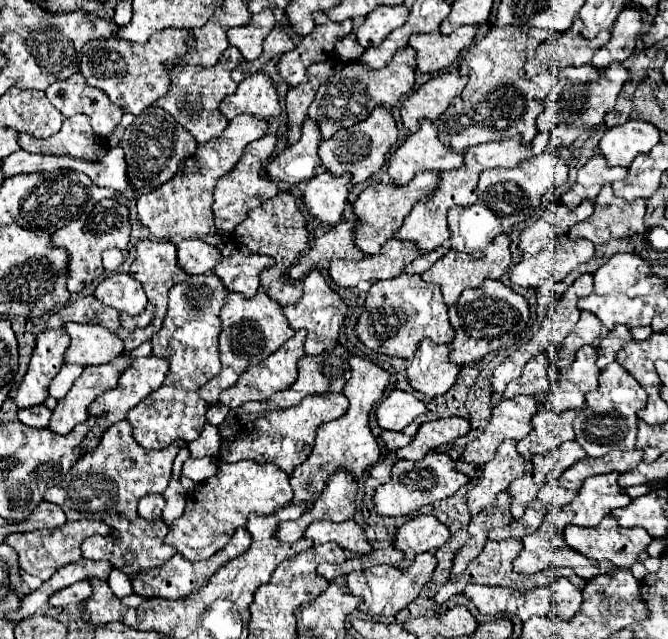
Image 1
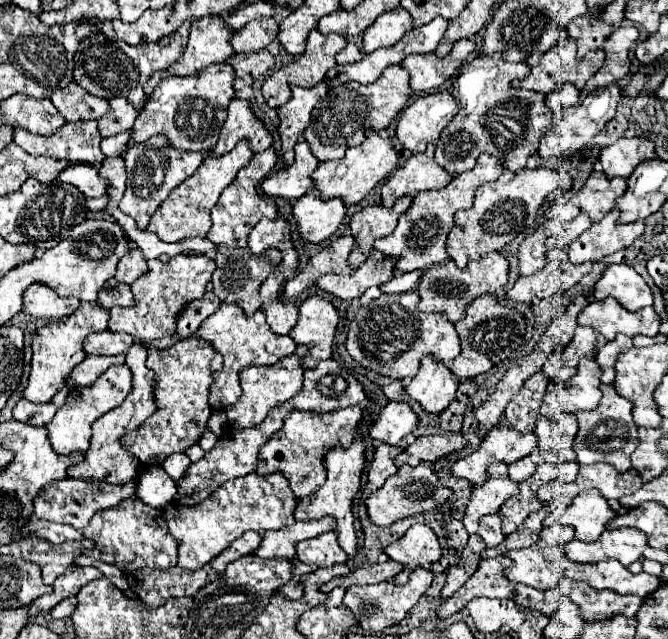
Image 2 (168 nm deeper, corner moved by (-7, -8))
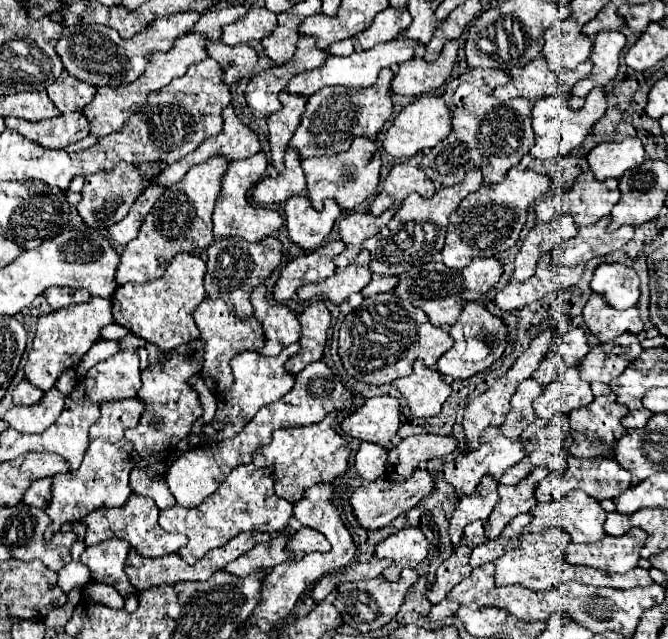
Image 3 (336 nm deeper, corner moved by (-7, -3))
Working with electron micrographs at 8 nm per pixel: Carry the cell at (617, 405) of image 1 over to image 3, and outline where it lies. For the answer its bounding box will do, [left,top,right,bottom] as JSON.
[568,382,626,458]

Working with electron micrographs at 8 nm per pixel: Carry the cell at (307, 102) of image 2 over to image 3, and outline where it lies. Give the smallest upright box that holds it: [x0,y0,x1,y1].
[268,92,306,172]

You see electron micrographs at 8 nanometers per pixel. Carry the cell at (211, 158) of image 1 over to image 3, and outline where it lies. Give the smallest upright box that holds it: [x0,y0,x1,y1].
[116,158,228,282]

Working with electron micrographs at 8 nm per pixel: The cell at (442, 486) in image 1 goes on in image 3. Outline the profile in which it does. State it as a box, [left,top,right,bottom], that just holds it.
[350,470,434,530]

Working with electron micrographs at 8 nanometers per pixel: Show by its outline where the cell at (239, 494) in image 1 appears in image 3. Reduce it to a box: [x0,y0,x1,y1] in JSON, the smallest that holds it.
[160,464,292,564]

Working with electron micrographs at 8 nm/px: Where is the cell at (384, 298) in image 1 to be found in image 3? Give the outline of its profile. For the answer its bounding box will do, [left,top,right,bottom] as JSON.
[338,294,454,384]

